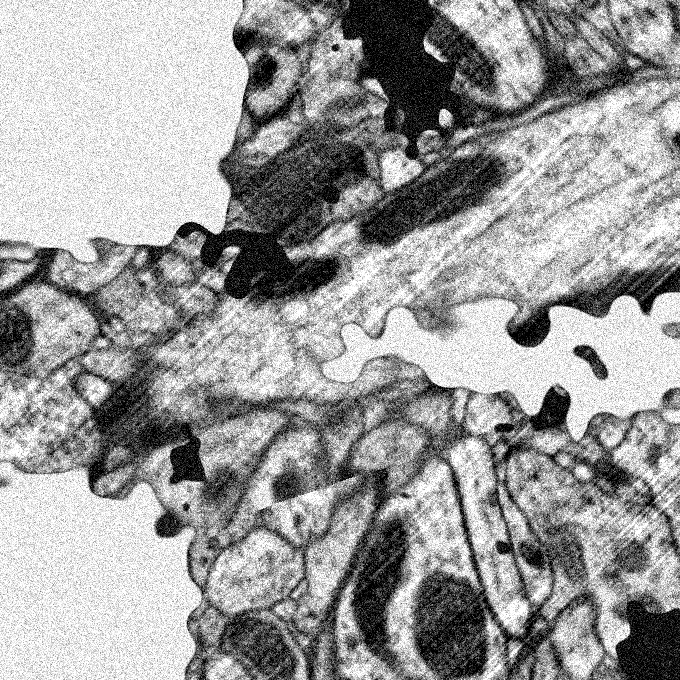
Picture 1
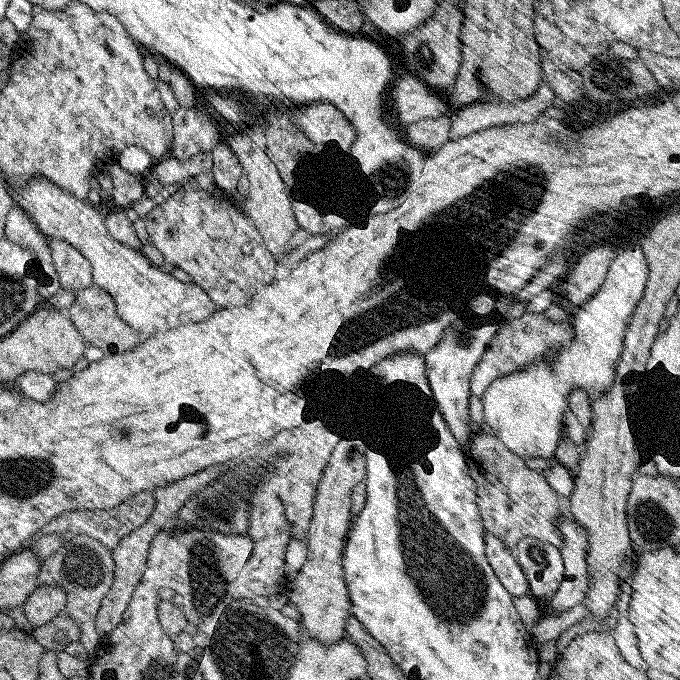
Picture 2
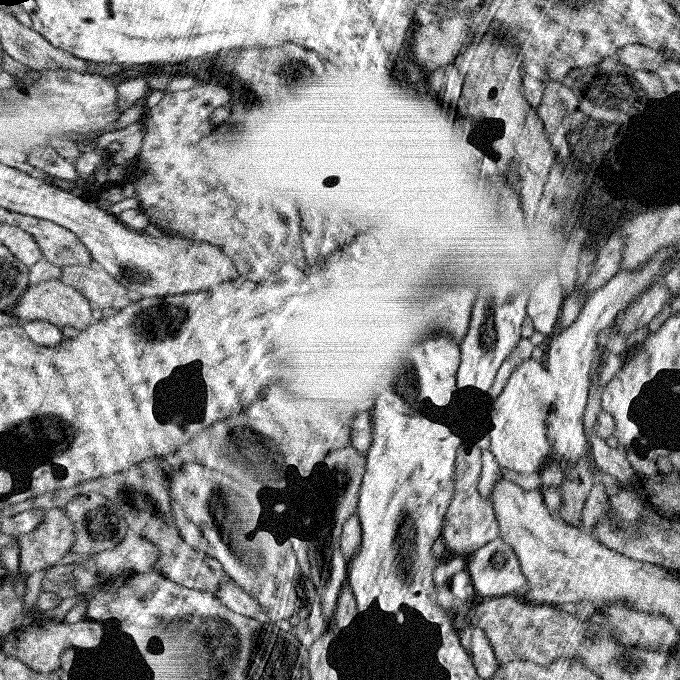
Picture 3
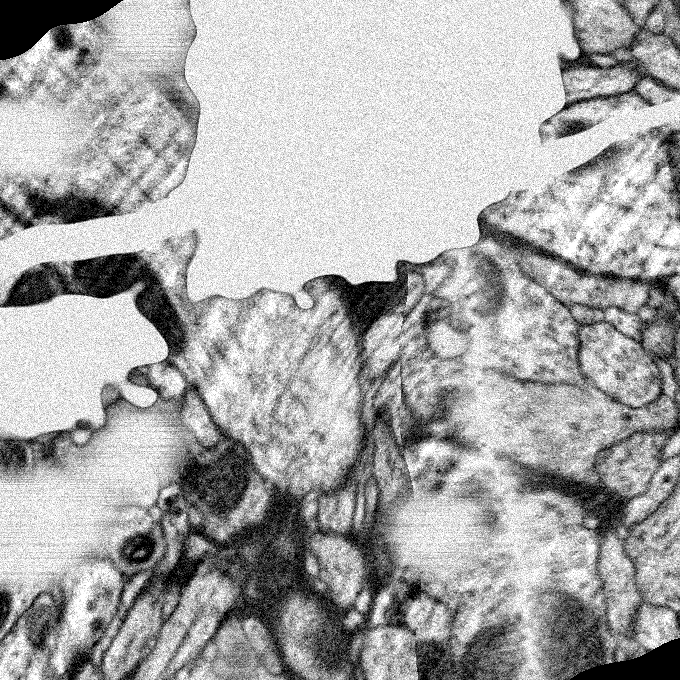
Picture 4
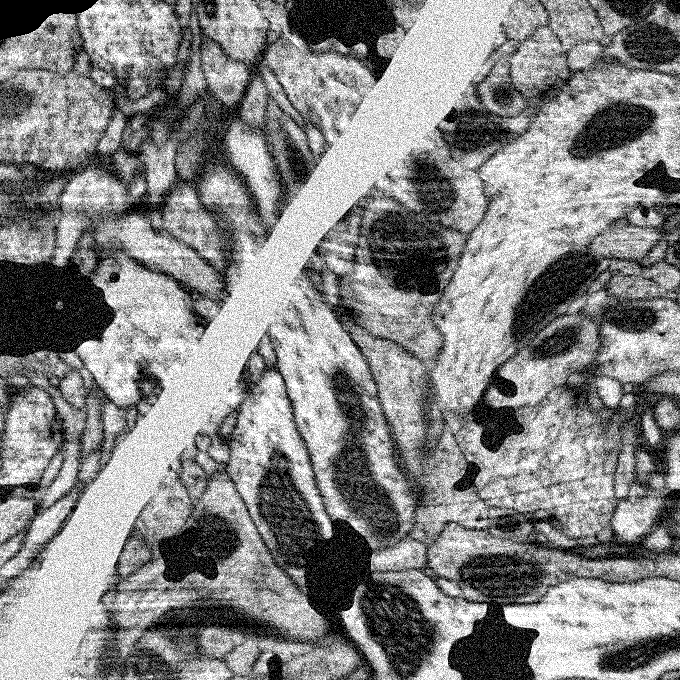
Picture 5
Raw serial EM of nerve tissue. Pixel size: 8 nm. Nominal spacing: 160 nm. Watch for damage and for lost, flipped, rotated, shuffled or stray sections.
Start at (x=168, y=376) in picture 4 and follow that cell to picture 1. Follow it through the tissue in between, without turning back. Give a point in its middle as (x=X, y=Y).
(x=397, y=168)

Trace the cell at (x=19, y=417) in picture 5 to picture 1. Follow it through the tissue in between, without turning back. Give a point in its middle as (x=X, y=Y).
(x=674, y=443)

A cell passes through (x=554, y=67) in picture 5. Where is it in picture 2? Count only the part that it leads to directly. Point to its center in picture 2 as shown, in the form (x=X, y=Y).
(x=47, y=600)

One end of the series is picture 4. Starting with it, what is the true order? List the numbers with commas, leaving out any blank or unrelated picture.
4, 1, 2, 3, 5

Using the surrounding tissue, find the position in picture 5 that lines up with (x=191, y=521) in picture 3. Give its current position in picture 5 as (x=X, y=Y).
(x=362, y=72)

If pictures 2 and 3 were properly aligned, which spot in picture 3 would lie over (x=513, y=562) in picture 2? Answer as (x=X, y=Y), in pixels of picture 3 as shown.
(x=470, y=572)

